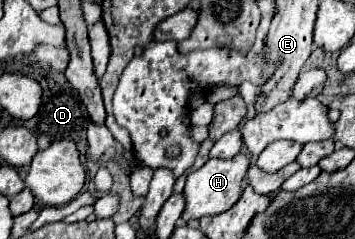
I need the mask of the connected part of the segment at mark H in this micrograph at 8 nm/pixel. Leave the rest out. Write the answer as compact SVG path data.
M239 153L233 159L209 159L203 167L187 175L187 183L183 189L185 195L185 211L183 219L199 219L203 215L217 215L233 207L241 195L241 183L247 179L249 157Z

